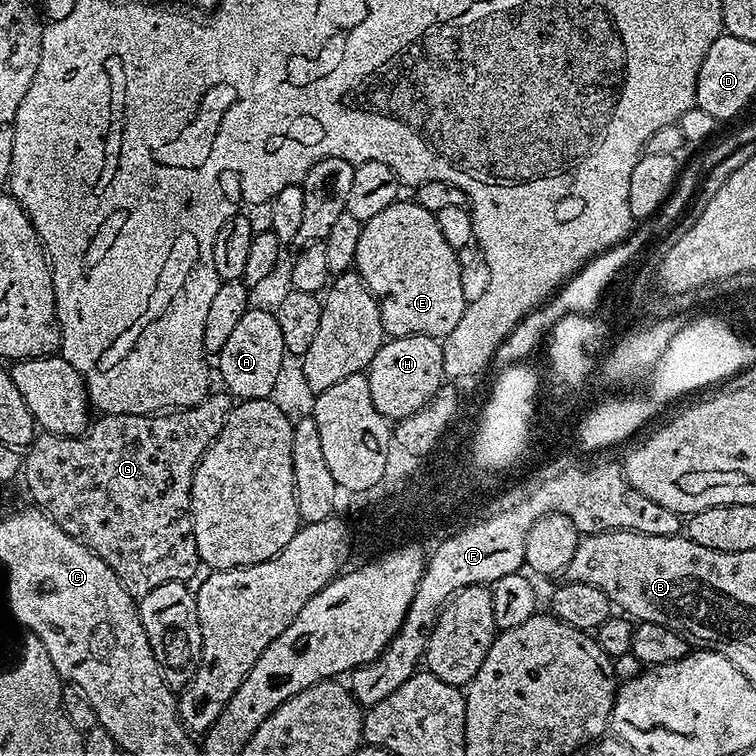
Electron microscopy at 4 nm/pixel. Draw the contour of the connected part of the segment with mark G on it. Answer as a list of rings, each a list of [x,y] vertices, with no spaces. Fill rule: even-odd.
[[[213,391],[189,408],[165,410],[151,416],[139,416],[138,414],[114,414],[109,416],[104,414],[96,418],[100,420],[93,419],[80,436],[55,436],[53,433],[41,431],[28,445],[22,456],[22,480],[24,476],[24,484],[28,487],[28,496],[32,499],[29,501],[41,512],[45,512],[67,536],[74,538],[79,544],[86,545],[95,556],[102,558],[102,562],[110,565],[116,577],[123,580],[125,585],[144,584],[143,586],[155,586],[166,582],[191,581],[191,576],[199,568],[202,568],[202,561],[198,554],[198,546],[192,529],[192,479],[197,466],[200,465],[200,459],[204,457],[208,447],[218,438],[226,418],[231,414],[234,407],[233,397],[227,391],[219,391]]]

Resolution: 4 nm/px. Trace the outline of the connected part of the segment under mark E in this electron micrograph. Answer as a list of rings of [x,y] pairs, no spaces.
[[[397,199],[396,203],[386,206],[382,214],[363,221],[362,234],[358,238],[358,254],[354,271],[366,282],[380,307],[380,317],[385,333],[397,336],[434,336],[447,338],[450,330],[458,326],[466,307],[464,300],[464,276],[460,273],[458,252],[442,238],[438,228],[436,213],[426,210],[411,199]]]

